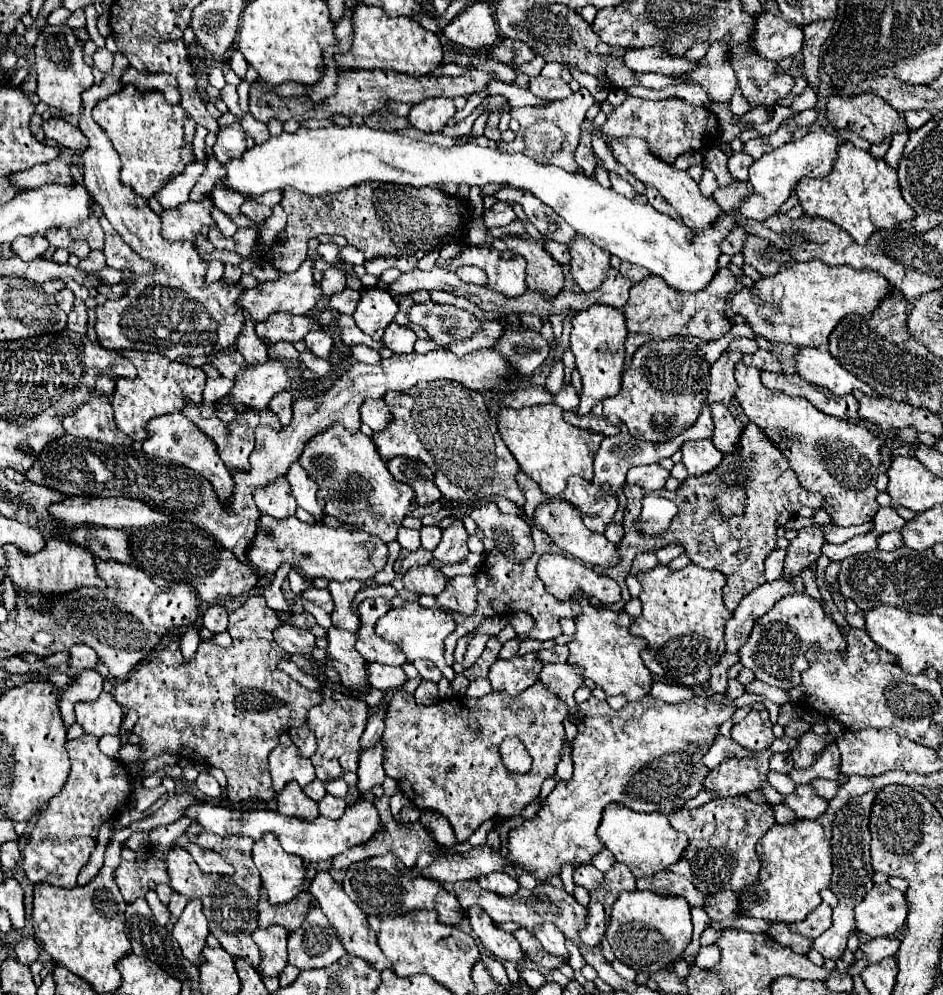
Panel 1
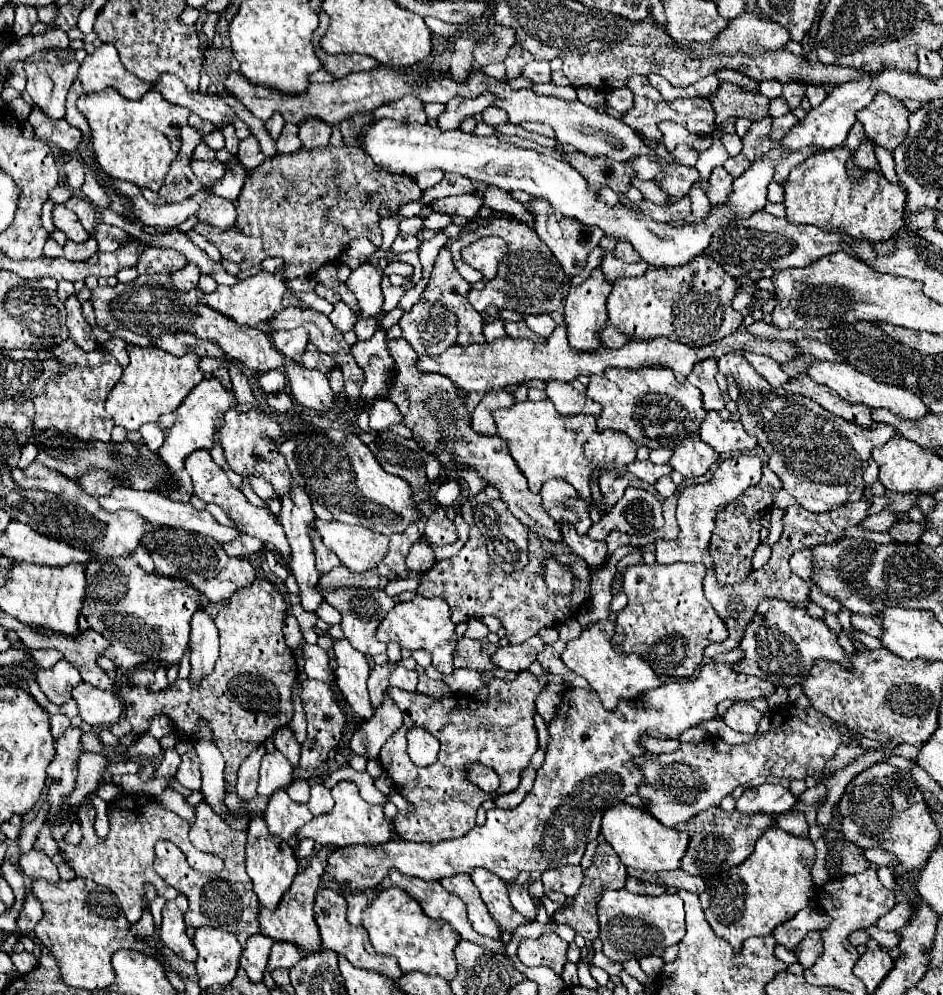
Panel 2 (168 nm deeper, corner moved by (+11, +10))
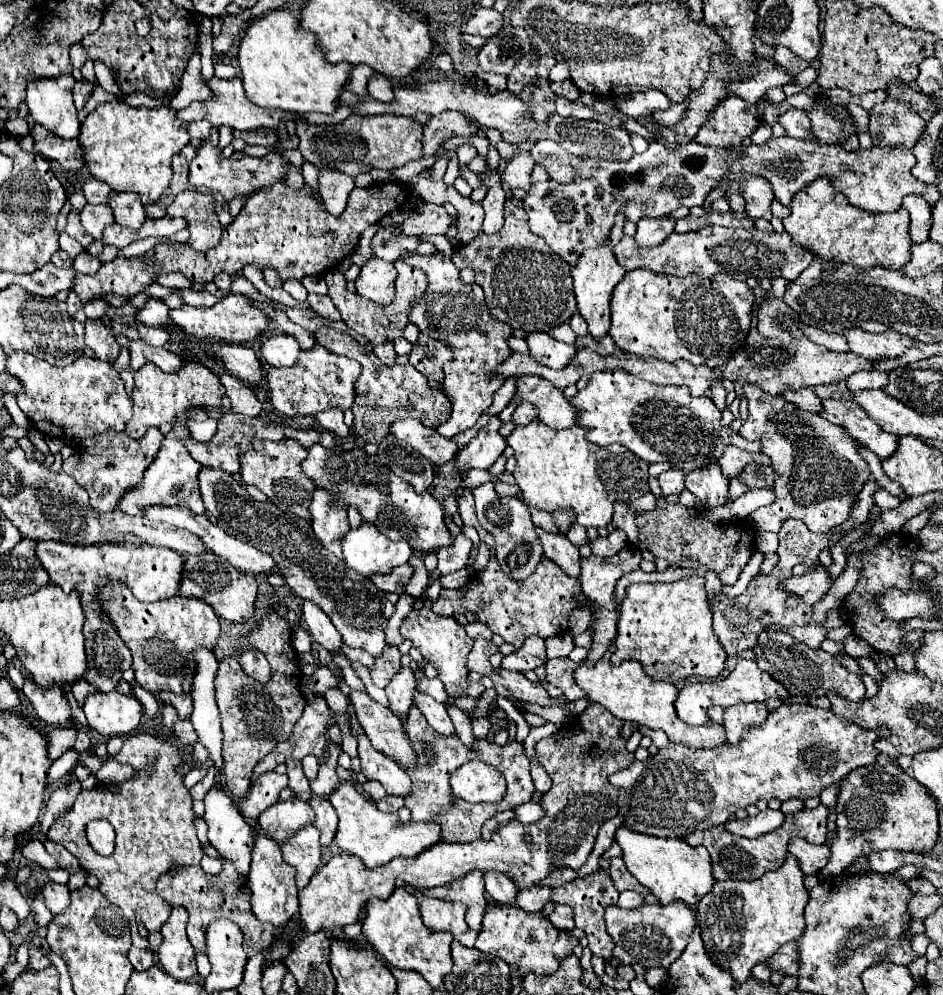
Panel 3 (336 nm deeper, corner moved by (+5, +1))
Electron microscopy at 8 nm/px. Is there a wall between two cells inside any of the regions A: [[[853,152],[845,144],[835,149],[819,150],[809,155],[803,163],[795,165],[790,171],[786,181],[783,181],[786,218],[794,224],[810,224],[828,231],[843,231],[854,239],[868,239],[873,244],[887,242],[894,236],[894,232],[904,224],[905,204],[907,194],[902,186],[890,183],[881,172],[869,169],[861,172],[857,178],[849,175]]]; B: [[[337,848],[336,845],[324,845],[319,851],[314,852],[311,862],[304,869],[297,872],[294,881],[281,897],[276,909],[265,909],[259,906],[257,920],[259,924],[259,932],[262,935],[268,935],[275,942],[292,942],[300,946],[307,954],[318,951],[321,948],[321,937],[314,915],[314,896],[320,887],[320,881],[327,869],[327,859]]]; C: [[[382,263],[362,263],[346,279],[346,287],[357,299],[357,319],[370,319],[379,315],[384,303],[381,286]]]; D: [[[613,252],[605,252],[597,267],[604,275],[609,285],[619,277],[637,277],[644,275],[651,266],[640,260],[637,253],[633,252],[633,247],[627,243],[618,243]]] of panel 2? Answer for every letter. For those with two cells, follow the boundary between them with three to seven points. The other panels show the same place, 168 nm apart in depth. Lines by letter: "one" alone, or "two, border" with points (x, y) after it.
A: one
B: one
C: one
D: two, border (613, 252), (616, 257), (626, 262), (633, 263), (640, 260)

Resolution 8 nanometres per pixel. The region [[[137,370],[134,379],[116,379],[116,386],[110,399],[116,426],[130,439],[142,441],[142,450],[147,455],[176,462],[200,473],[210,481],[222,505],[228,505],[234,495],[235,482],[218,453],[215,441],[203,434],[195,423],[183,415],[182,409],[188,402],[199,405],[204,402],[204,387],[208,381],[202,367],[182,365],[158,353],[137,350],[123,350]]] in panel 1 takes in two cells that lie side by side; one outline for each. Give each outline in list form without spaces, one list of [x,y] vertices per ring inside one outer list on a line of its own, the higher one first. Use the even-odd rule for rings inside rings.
[[[123,350],[137,370],[134,379],[116,379],[116,386],[110,399],[116,426],[119,431],[135,441],[148,439],[147,424],[155,417],[182,412],[188,402],[199,405],[204,402],[204,387],[208,381],[202,367],[182,365],[178,360],[171,360],[158,353],[137,350]]]
[[[183,412],[155,417],[147,424],[147,430],[148,439],[142,441],[142,450],[147,455],[153,455],[168,460],[168,462],[176,462],[196,473],[200,473],[204,479],[210,481],[212,489],[218,494],[219,502],[222,505],[229,504],[230,497],[234,495],[235,482],[232,472],[229,472],[223,464],[213,439],[203,434],[203,431],[200,431],[195,423],[183,415]]]

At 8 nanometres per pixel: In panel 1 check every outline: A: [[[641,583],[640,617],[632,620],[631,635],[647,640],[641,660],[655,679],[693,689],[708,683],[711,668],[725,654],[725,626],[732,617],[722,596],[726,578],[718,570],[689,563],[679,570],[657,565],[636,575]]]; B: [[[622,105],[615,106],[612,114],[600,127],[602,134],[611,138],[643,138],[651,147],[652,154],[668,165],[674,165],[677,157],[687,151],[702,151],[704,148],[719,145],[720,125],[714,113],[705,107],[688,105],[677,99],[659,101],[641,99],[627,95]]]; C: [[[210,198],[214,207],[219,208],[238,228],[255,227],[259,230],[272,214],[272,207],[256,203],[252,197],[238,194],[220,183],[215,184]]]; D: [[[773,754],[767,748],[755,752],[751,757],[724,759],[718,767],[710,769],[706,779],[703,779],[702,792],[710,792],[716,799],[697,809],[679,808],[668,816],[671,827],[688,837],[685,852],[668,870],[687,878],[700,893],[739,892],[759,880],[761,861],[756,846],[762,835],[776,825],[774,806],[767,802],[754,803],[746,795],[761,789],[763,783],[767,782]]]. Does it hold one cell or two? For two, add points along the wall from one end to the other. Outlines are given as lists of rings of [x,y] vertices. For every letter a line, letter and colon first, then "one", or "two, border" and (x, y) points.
A: one
B: one
C: two, border (247, 197), (239, 207), (239, 210), (252, 220), (262, 224)
D: two, border (745, 796), (743, 794), (716, 798)

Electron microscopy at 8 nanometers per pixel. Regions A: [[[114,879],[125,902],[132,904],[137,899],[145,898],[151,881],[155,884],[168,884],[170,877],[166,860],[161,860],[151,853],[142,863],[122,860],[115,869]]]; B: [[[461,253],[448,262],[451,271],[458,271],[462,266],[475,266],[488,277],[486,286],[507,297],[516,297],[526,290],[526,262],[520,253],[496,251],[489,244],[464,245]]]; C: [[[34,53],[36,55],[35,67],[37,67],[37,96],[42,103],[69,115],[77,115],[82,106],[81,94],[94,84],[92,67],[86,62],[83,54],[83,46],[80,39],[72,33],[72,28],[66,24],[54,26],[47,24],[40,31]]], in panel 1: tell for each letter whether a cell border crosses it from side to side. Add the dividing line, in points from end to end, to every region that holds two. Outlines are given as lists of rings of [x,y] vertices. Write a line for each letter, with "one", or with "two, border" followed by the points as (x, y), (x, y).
A: one
B: one
C: one

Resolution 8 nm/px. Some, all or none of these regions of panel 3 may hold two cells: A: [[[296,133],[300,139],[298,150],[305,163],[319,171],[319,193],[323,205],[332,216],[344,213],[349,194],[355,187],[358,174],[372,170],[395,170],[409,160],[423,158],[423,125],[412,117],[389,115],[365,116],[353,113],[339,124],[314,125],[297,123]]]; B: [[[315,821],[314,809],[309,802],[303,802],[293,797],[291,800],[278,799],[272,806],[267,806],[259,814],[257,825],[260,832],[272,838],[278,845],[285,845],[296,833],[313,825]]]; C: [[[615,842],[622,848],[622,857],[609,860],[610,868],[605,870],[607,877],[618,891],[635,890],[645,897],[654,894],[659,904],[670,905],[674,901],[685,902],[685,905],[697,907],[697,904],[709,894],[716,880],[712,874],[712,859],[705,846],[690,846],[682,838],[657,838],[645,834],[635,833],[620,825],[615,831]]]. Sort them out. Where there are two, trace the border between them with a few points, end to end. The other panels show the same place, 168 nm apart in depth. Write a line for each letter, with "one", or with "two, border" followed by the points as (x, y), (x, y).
A: two, border (319, 171), (333, 169), (346, 173), (354, 179)
B: one
C: two, border (622, 857), (629, 873), (649, 892)

